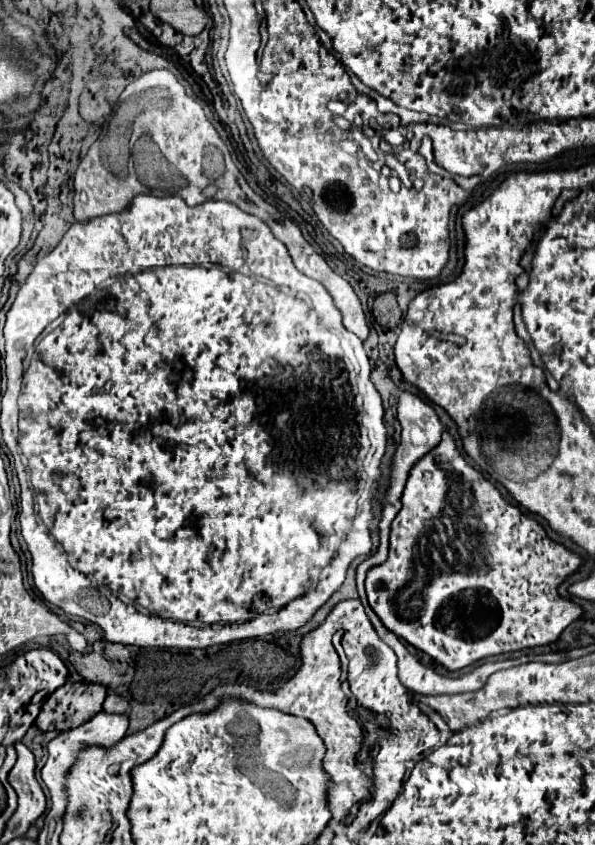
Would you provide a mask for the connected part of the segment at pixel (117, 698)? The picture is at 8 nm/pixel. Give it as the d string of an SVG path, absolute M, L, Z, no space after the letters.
M107 689L105 701L103 701L103 713L125 713L125 699L111 689Z

